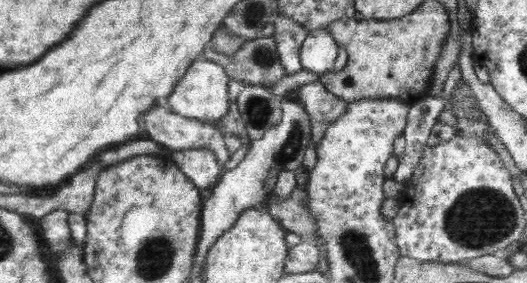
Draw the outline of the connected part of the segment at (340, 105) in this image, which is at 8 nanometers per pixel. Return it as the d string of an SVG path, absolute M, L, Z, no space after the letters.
M317 80L299 86L295 90L296 99L300 100L313 124L312 144L316 147L323 140L326 130L348 110L348 101L325 90Z

